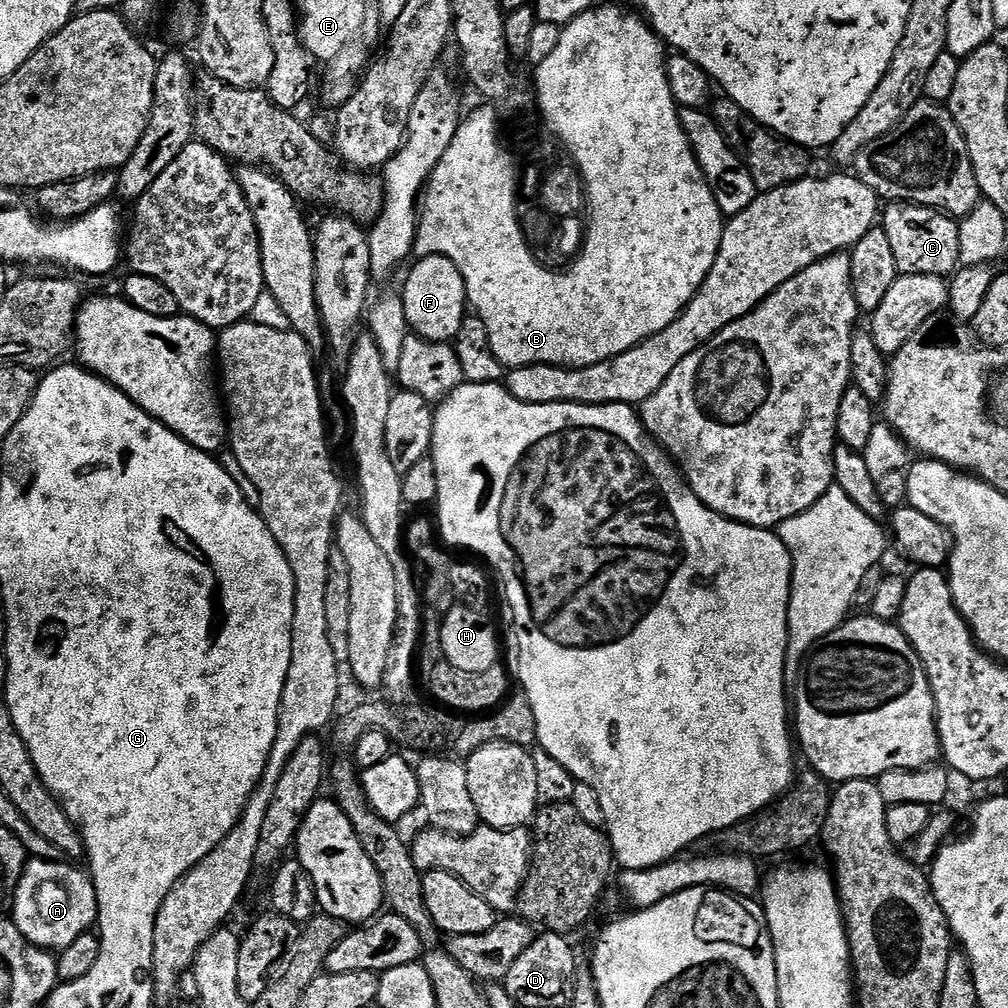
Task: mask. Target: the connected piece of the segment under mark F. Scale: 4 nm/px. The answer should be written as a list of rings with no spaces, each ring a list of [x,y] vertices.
[[[421,256],[415,262],[404,280],[402,293],[408,327],[424,340],[451,342],[470,308],[462,274],[445,256]]]

